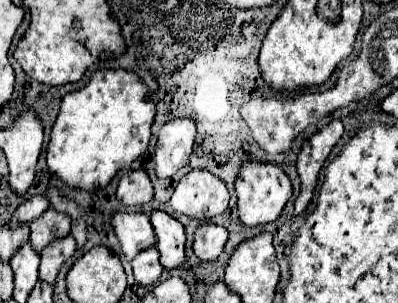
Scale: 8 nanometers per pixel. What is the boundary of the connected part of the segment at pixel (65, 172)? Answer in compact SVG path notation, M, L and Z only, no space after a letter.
M96 70L90 76L90 82L66 94L60 104L58 118L52 126L50 144L48 144L48 168L60 176L68 186L94 190L106 186L120 168L130 166L134 160L142 158L148 150L150 126L156 116L156 104L150 100L148 86L128 70Z

